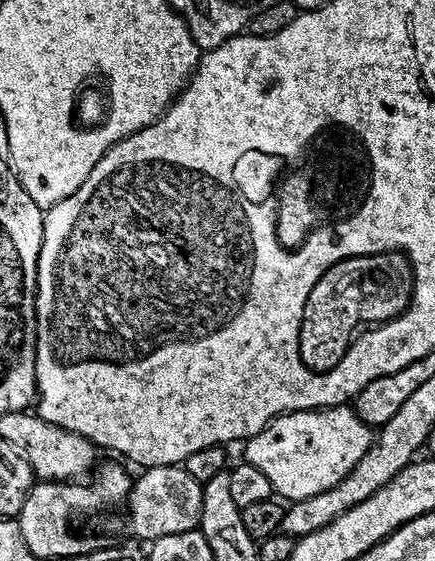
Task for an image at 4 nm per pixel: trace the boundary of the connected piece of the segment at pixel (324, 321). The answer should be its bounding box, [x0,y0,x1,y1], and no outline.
[298,251,414,363]

